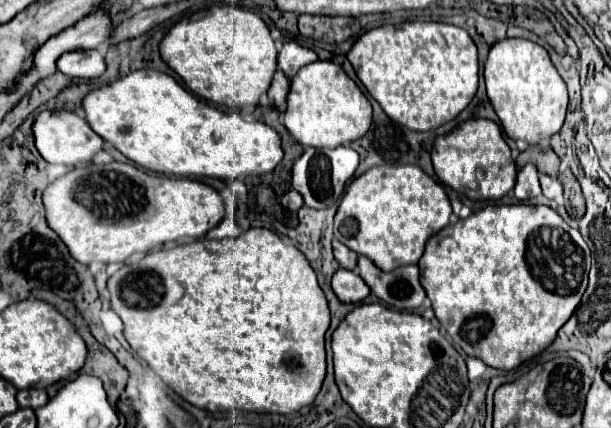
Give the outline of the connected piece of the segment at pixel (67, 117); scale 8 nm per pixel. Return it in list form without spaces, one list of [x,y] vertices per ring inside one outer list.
[[[41,111],[33,125],[35,145],[41,157],[47,163],[61,163],[61,165],[79,165],[89,163],[93,155],[103,149],[105,141],[99,137],[87,123],[87,119],[71,113],[71,111]]]

